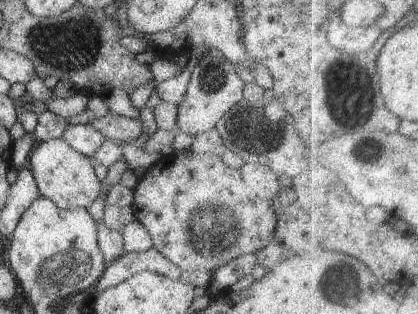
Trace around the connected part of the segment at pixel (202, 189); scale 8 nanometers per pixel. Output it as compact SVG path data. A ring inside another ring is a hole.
M188 150L162 156L146 169L132 190L136 221L146 228L153 246L184 272L201 270L214 273L235 257L258 253L273 240L277 224L275 209L244 183L241 170L226 166L221 156Z

